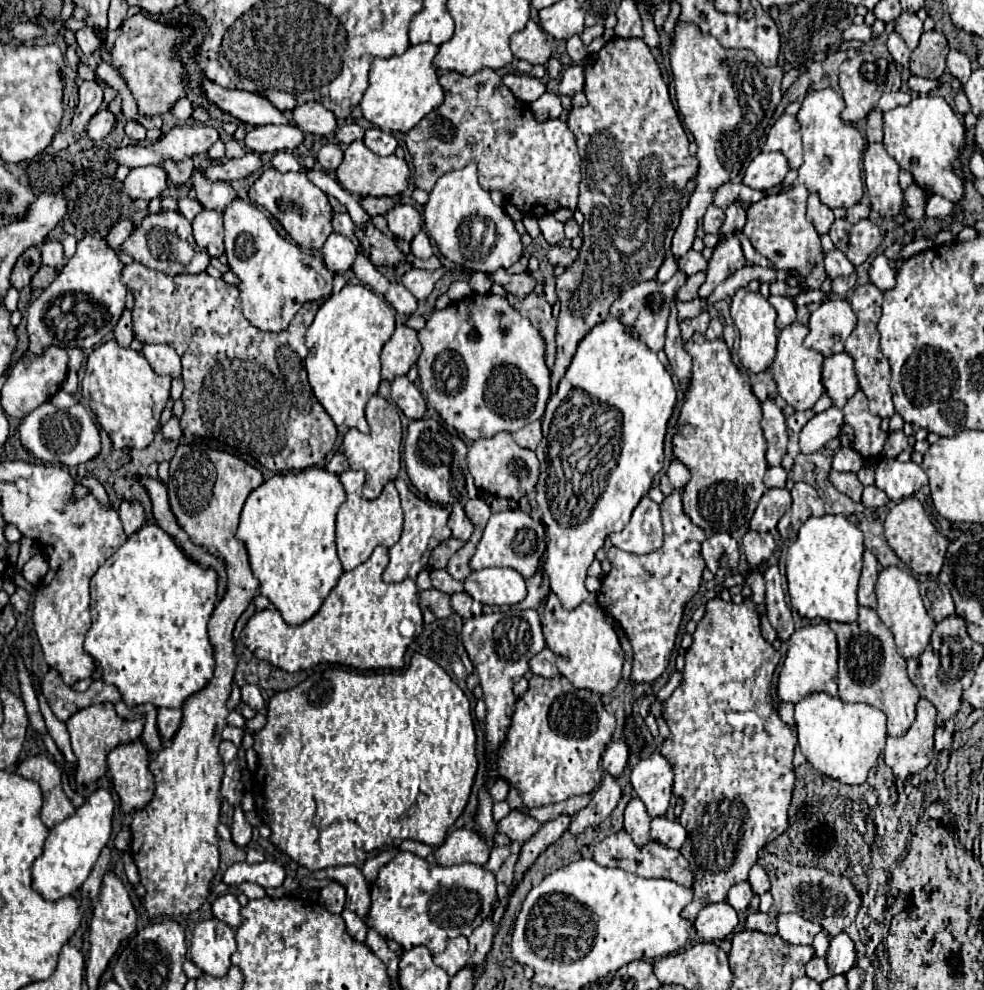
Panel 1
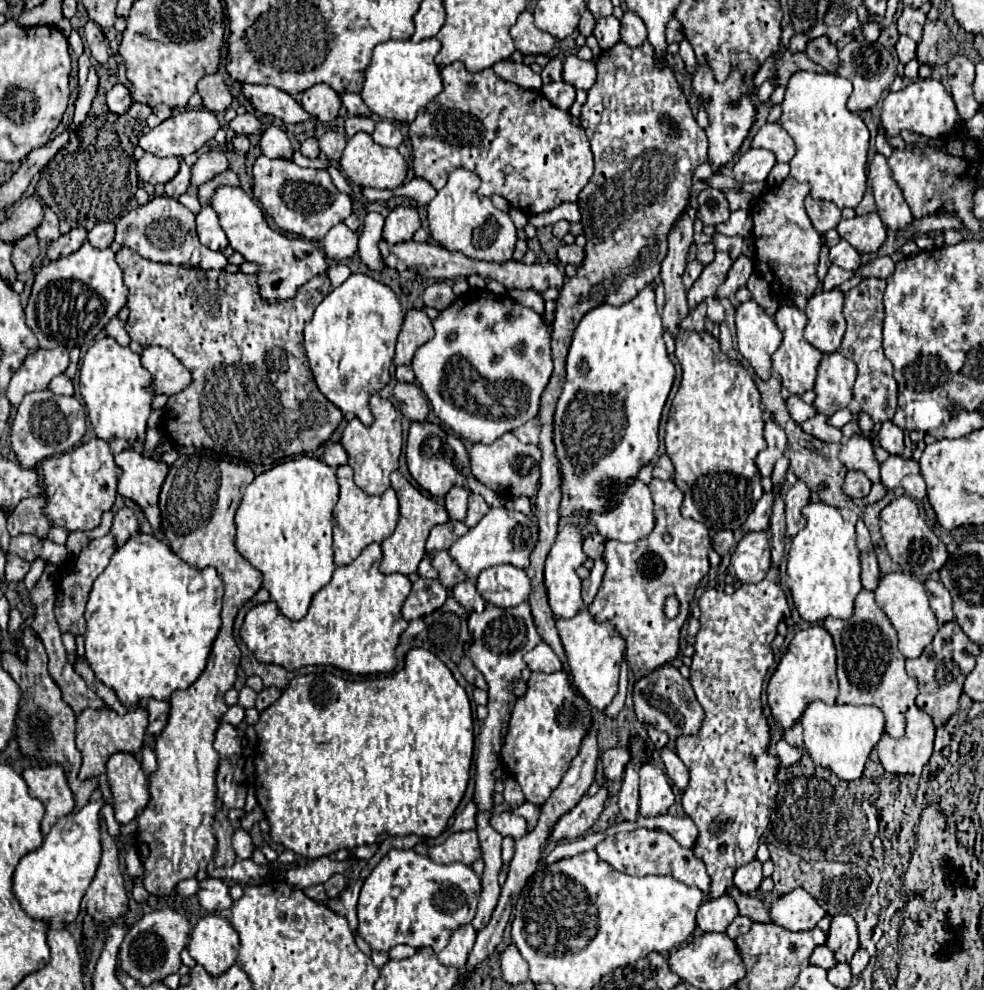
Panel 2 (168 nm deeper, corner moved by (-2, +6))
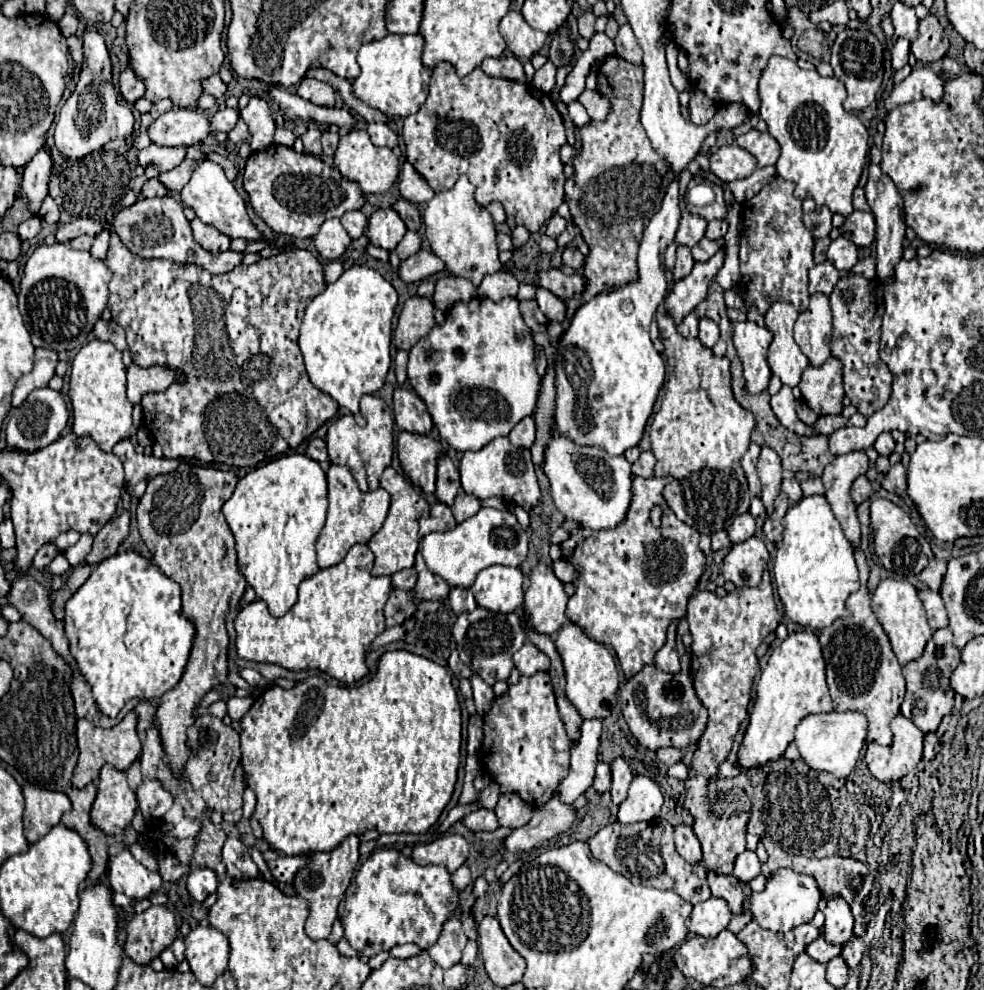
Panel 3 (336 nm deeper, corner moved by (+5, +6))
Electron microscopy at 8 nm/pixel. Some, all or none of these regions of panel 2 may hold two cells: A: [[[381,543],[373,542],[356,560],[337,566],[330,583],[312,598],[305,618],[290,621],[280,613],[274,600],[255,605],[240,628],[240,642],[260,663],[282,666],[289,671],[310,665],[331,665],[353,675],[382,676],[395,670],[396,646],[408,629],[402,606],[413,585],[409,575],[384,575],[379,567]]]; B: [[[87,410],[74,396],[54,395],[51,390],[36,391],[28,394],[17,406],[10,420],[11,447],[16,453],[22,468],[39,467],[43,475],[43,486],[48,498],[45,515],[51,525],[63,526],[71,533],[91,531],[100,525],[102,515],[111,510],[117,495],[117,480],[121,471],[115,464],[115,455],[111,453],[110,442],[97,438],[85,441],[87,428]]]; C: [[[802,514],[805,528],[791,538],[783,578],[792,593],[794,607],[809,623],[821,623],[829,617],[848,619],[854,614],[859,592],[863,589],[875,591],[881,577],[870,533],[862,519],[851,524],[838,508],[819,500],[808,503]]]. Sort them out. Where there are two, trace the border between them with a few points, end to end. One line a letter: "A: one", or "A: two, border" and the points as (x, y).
A: one
B: two, border (84, 441), (61, 454), (46, 457), (37, 465)
C: two, border (855, 524), (855, 542), (860, 562), (860, 582), (863, 588)

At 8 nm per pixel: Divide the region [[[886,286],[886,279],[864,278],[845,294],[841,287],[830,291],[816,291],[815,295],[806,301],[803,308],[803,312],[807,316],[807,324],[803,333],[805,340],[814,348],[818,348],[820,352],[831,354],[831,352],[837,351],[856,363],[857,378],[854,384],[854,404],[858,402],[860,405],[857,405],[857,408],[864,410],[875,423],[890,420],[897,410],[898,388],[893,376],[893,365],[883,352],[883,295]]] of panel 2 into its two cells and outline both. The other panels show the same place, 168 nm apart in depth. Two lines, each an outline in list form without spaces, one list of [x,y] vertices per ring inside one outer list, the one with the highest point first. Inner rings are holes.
[[[864,278],[844,296],[844,316],[846,331],[837,352],[854,360],[857,378],[854,384],[854,404],[864,410],[874,422],[886,422],[894,417],[897,410],[898,388],[893,376],[893,365],[883,352],[883,295],[887,286],[886,279]]]
[[[841,287],[816,291],[803,308],[807,316],[804,338],[820,352],[831,354],[840,349],[847,322],[843,313],[845,296]]]

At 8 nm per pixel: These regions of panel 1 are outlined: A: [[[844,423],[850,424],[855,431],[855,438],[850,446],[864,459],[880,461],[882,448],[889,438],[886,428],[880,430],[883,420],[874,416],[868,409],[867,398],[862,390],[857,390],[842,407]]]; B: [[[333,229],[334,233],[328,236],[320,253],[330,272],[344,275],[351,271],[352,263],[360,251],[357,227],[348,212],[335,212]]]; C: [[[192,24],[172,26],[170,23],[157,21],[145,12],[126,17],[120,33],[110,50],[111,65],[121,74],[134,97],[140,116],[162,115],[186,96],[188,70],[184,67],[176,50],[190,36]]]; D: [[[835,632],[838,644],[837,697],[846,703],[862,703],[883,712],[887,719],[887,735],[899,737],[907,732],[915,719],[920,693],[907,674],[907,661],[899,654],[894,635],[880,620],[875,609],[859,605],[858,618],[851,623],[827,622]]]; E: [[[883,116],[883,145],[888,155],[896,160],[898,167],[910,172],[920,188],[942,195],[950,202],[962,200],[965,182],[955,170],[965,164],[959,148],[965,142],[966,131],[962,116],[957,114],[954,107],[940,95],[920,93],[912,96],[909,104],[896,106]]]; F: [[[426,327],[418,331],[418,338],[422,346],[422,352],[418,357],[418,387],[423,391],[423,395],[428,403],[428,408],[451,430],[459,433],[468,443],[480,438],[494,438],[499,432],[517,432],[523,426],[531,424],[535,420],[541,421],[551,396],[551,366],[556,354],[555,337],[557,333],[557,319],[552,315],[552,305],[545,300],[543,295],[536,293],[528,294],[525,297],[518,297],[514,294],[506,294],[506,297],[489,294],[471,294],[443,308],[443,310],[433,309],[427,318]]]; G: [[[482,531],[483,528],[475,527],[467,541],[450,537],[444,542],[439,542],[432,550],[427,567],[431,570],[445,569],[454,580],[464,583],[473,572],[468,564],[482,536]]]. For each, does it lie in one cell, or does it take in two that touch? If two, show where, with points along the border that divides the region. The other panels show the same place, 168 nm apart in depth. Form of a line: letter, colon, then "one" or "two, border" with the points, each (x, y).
A: one
B: two, border (334, 232), (345, 235), (358, 247)
C: one
D: one
E: one
F: two, border (505, 297), (521, 315), (528, 318), (545, 342), (544, 359), (549, 368)
G: two, border (465, 541), (447, 560), (445, 569)

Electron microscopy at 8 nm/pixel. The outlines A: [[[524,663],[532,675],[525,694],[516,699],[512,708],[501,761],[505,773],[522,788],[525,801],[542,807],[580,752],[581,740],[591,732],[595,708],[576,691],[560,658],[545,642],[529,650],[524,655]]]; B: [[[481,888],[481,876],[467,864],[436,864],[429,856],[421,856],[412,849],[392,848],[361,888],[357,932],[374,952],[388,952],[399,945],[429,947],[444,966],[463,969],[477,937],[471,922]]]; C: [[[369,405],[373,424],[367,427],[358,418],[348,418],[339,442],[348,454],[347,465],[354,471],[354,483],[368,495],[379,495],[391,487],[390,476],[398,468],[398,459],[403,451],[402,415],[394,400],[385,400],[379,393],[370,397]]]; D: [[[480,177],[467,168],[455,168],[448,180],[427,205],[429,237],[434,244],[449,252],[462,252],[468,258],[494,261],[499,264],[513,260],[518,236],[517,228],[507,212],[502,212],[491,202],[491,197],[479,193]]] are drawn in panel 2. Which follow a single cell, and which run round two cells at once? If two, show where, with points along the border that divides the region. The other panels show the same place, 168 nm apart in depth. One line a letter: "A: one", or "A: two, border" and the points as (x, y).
A: two, border (563, 669), (551, 672), (535, 670), (532, 673)
B: two, border (470, 923), (460, 925), (451, 934), (447, 944), (437, 953)
C: one
D: one

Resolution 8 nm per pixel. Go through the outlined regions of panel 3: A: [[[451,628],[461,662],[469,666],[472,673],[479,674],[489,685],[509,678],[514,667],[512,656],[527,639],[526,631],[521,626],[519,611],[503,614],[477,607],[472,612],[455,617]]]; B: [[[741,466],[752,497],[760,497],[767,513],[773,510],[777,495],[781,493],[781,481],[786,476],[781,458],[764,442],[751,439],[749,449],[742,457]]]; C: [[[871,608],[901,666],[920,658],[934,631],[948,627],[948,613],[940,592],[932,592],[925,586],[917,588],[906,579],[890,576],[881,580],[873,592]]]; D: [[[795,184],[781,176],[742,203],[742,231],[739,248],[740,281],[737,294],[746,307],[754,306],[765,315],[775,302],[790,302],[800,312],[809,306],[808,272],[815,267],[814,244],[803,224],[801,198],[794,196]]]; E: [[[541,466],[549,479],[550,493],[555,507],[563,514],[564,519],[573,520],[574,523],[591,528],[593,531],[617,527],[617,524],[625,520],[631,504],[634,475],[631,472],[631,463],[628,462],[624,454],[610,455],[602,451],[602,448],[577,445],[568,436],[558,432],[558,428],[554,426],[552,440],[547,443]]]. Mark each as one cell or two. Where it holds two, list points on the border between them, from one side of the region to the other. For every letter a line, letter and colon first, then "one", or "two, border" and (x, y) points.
A: one
B: two, border (761, 442), (755, 464), (760, 482), (760, 496)
C: two, border (919, 588), (917, 591), (918, 598), (925, 610), (928, 626), (933, 631)
D: one
E: one

